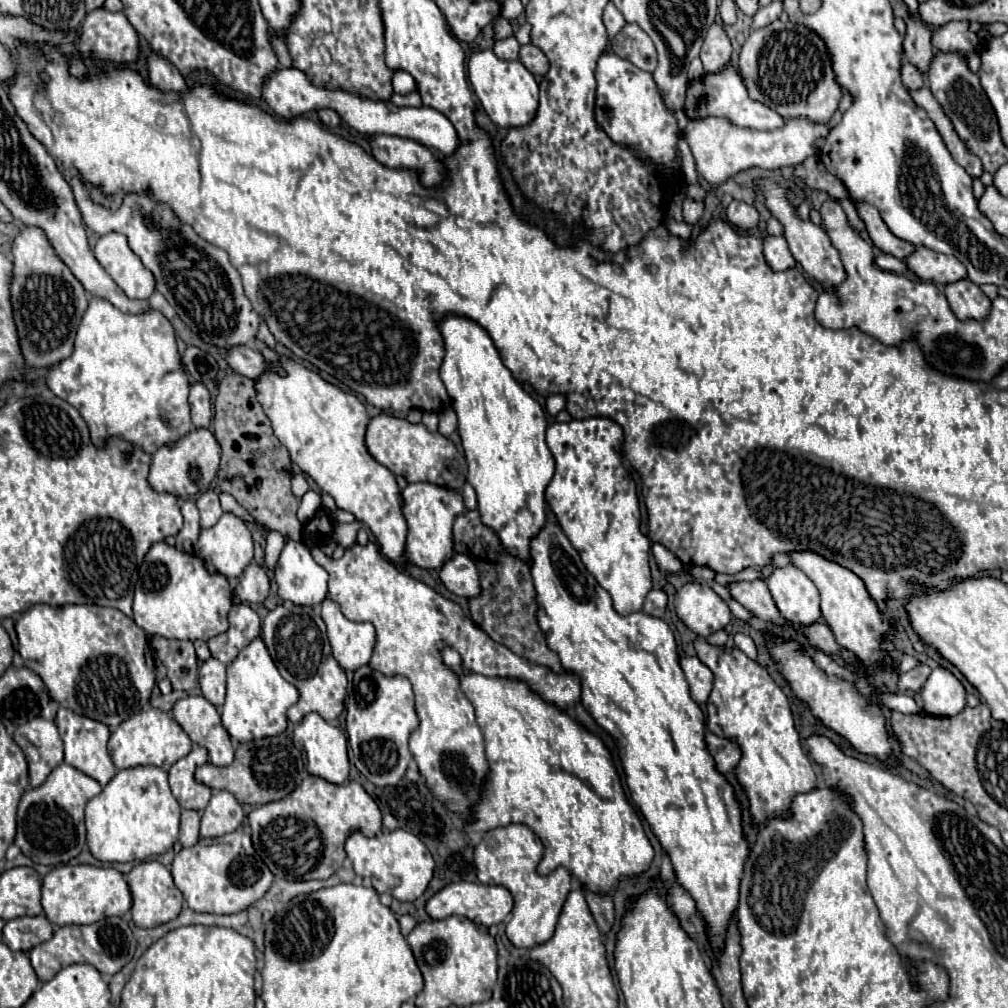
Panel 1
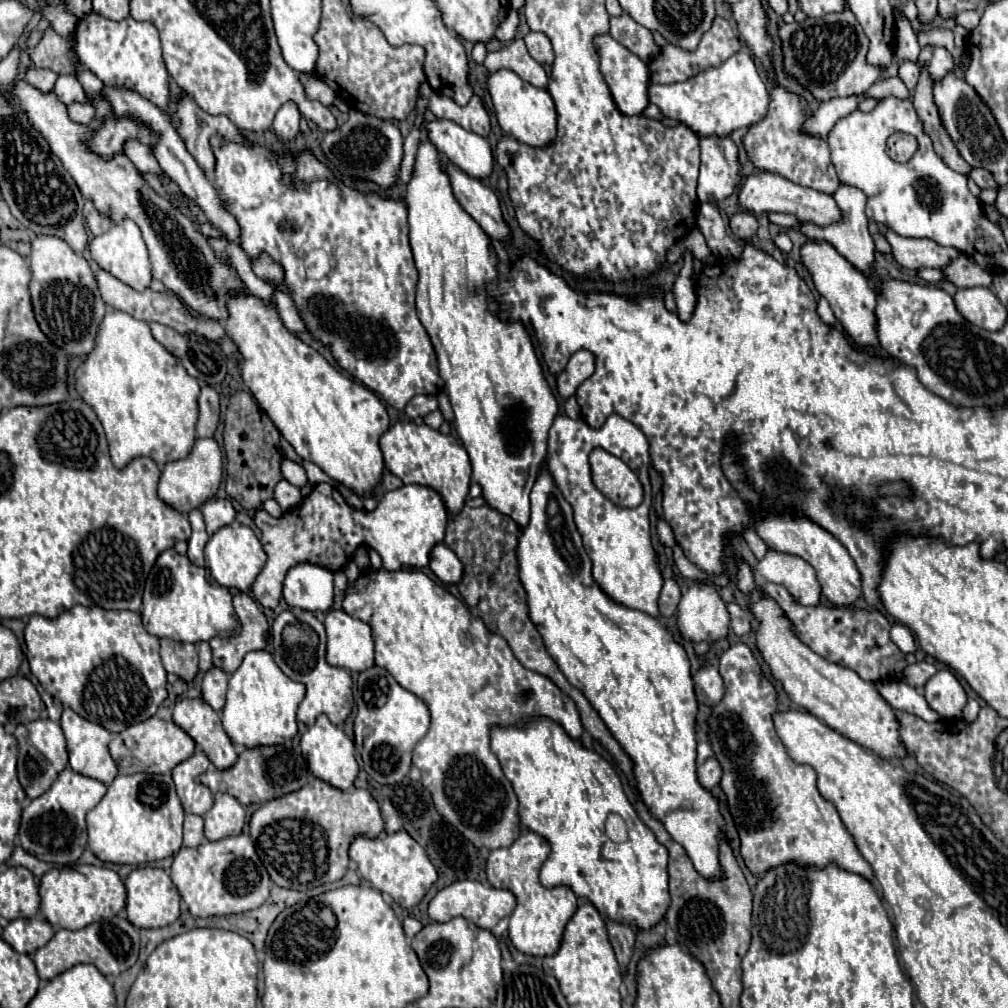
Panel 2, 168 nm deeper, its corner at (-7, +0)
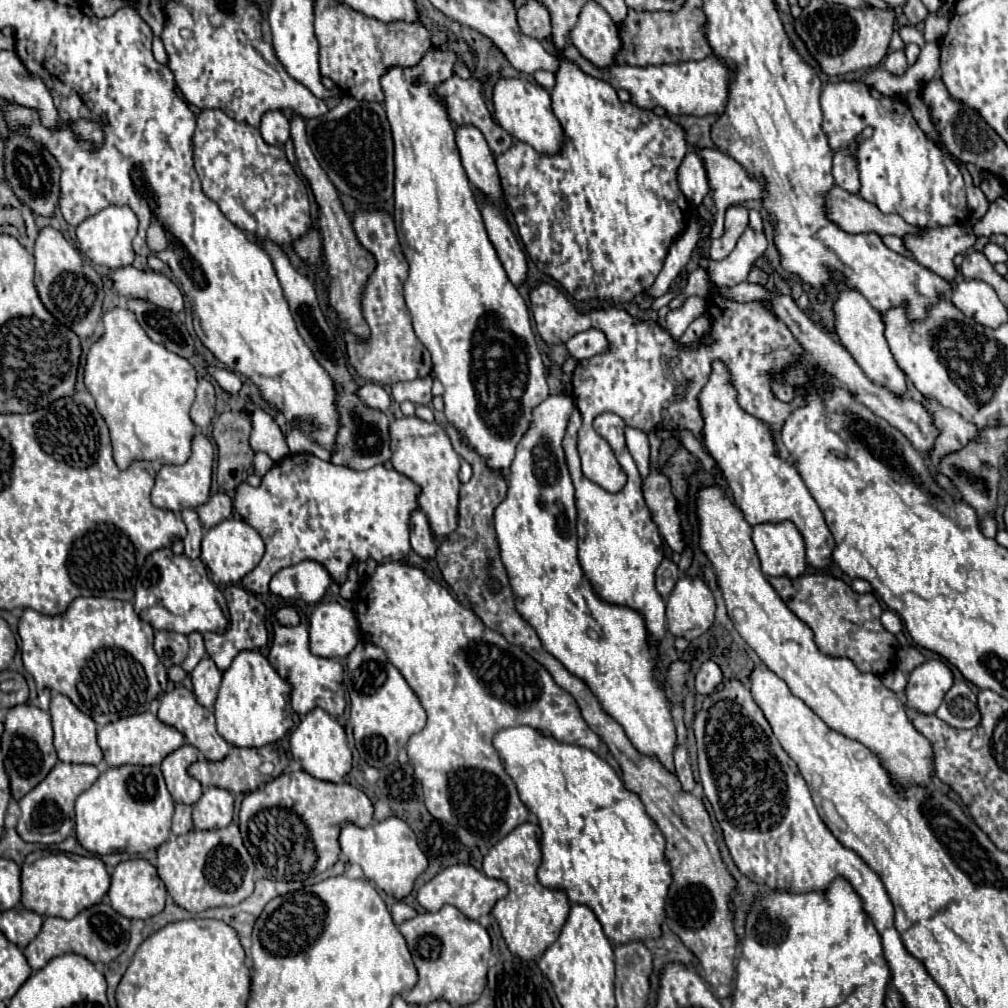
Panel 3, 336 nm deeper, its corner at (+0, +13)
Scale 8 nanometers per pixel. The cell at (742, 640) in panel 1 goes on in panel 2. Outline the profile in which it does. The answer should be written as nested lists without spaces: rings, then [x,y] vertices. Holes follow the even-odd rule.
[[[728,603],[728,613],[730,613],[730,623],[736,635],[746,635],[750,631],[750,621],[746,611],[738,603]]]

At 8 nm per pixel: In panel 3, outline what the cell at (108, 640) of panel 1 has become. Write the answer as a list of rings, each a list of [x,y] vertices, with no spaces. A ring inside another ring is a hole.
[[[79,596],[63,614],[55,616],[27,608],[19,618],[19,636],[23,642],[23,666],[35,678],[37,688],[49,688],[65,694],[81,712],[89,714],[101,726],[131,714],[147,712],[149,704],[167,686],[167,672],[153,648],[153,628],[147,622],[141,622],[131,602]]]

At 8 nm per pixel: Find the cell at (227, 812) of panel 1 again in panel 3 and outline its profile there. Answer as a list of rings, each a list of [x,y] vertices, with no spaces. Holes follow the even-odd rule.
[[[209,788],[193,806],[193,822],[197,830],[225,828],[233,818],[233,794],[225,788]]]

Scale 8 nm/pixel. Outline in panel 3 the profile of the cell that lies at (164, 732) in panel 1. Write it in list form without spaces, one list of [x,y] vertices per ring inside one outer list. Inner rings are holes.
[[[143,712],[143,714],[133,714],[101,726],[97,732],[97,742],[109,766],[123,766],[123,764],[159,766],[167,754],[171,754],[173,750],[185,744],[185,736],[177,728],[161,722],[155,714]]]

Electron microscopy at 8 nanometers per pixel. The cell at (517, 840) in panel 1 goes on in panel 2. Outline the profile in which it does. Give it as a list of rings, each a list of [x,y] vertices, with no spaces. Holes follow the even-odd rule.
[[[522,831],[520,837],[510,847],[490,851],[486,863],[486,875],[490,885],[512,891],[518,901],[514,913],[510,915],[508,925],[512,945],[520,953],[534,957],[548,957],[560,949],[564,927],[578,907],[578,899],[568,887],[554,887],[554,889],[542,887],[538,873],[548,855],[550,855],[550,843],[542,835],[534,831]]]

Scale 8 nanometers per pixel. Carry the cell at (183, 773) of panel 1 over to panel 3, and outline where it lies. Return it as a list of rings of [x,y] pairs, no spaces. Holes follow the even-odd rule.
[[[183,744],[175,752],[171,752],[161,764],[167,788],[169,788],[175,802],[195,804],[203,794],[199,780],[195,780],[187,772],[189,764],[193,764],[197,760],[197,756],[199,756],[199,750],[195,746]]]

